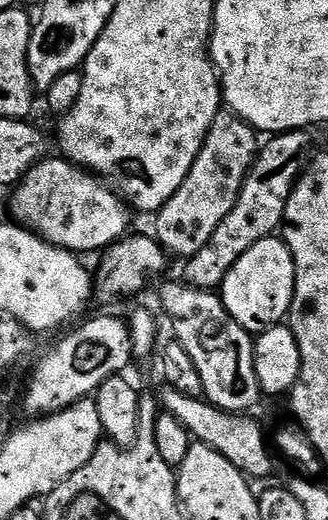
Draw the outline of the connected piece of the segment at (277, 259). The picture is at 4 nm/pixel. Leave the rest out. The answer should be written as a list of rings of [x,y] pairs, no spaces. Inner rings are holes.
[[[272,237],[257,241],[257,245],[253,245],[253,249],[249,249],[233,269],[229,269],[221,284],[221,298],[237,325],[258,333],[280,326],[290,316],[294,288],[293,257],[282,238]]]

